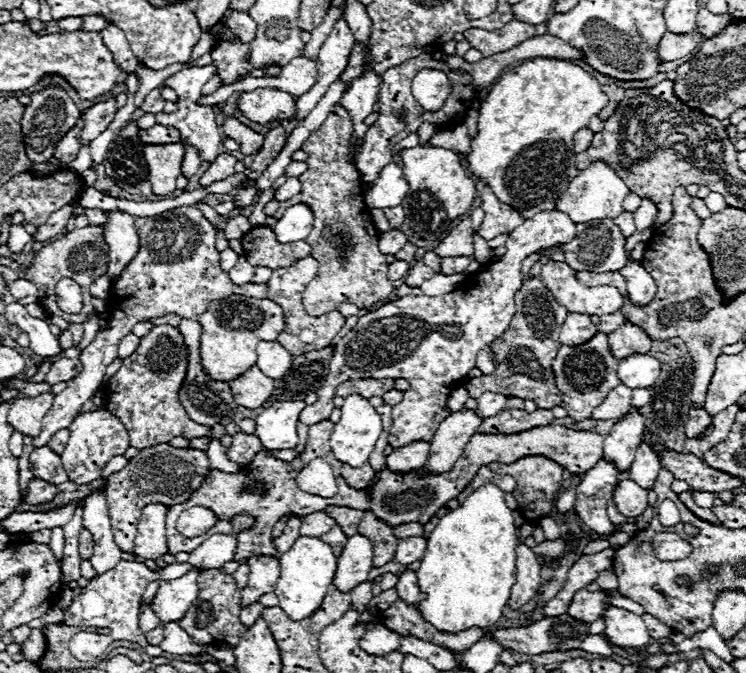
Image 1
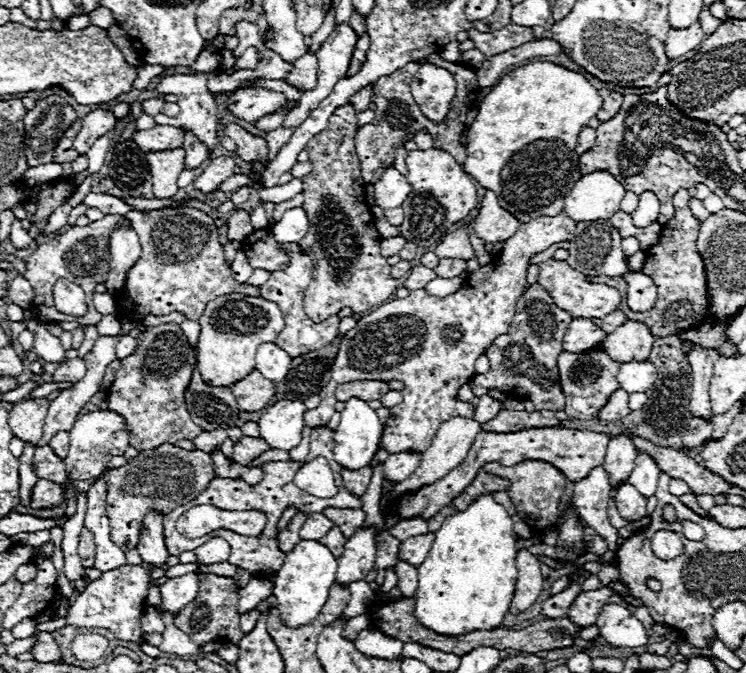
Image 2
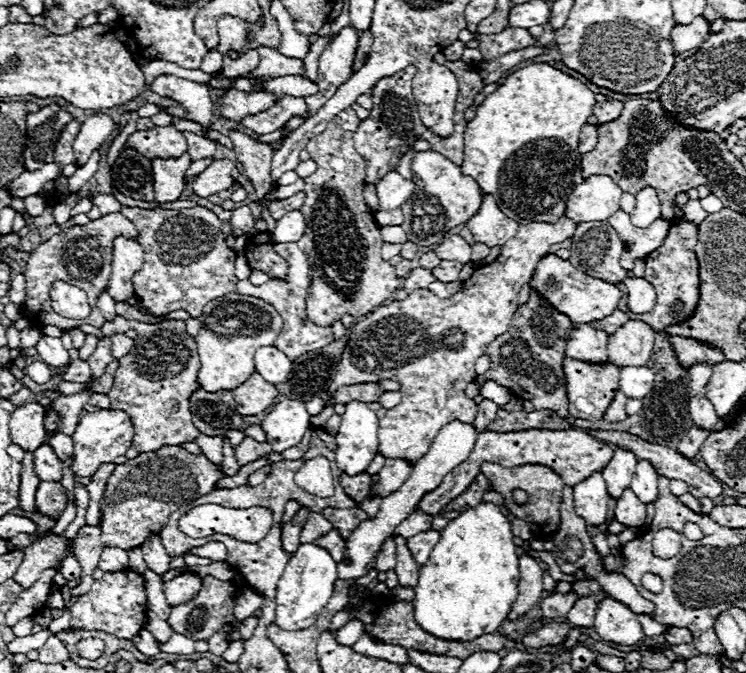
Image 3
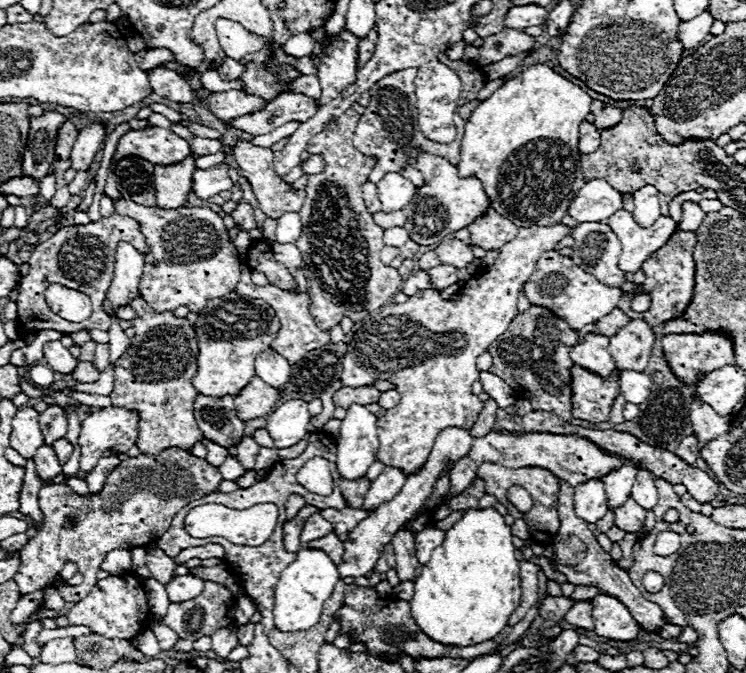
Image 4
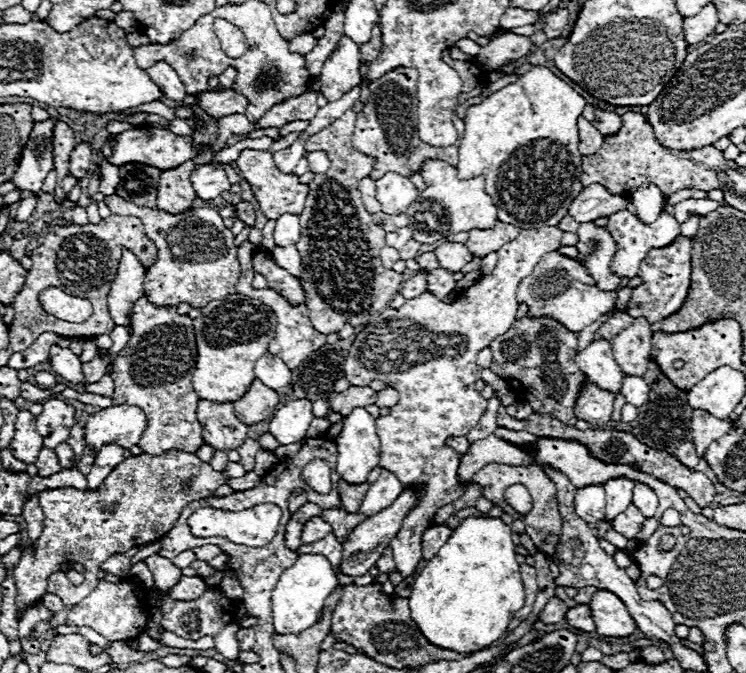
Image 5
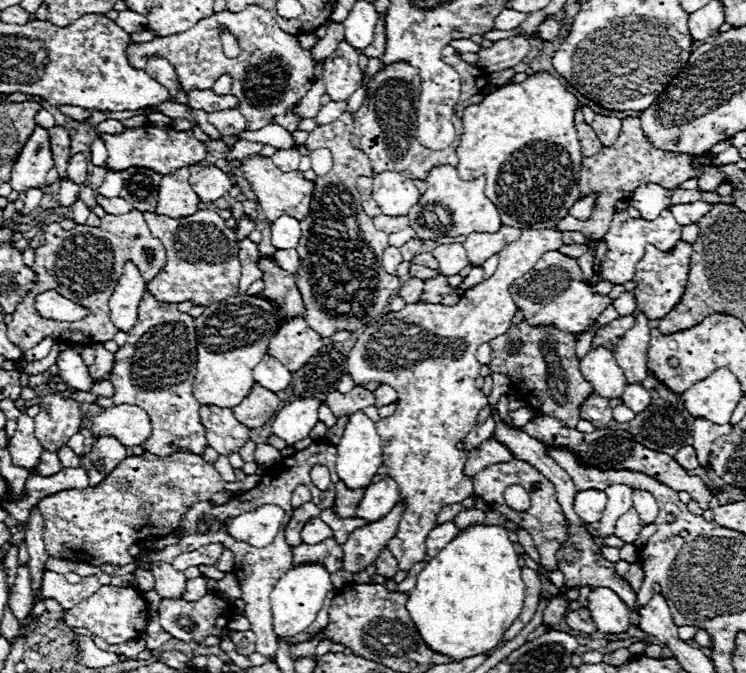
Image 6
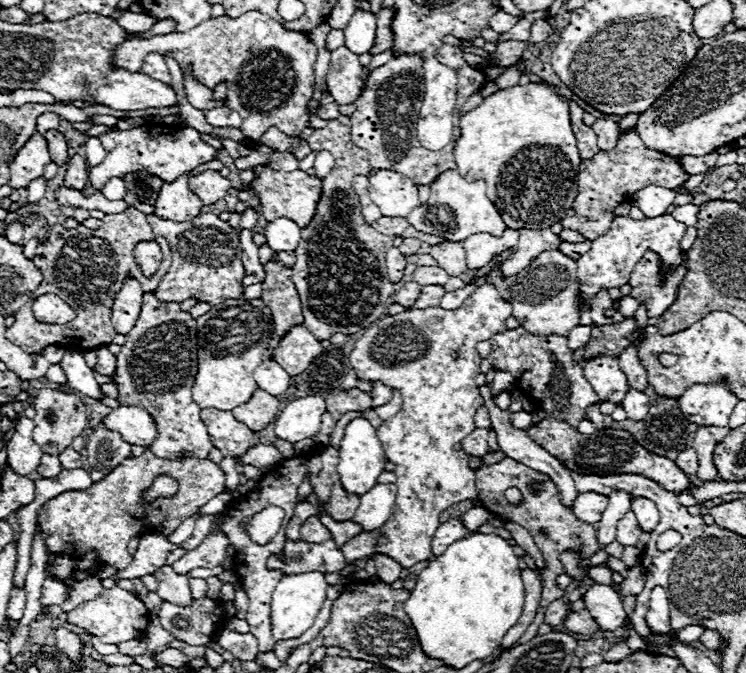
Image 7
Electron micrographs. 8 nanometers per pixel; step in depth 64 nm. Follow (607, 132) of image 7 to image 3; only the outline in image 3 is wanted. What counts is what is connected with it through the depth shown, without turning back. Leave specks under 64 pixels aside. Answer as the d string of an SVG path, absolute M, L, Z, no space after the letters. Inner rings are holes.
M598 94L598 96L596 96L594 116L596 116L596 120L598 120L598 126L602 126L602 124L608 124L608 122L616 120L616 118L620 116L620 112L622 112L622 102L618 102L618 100L608 102L608 100L606 100L606 96L602 96L602 94Z

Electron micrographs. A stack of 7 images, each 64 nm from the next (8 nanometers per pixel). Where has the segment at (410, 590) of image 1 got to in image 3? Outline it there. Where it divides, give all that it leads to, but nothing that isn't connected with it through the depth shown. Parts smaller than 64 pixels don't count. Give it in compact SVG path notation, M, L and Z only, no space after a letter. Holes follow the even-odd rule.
M394 536L396 542L396 576L400 580L402 586L416 586L418 582L418 564L412 558L410 550L408 550L408 540L402 536Z

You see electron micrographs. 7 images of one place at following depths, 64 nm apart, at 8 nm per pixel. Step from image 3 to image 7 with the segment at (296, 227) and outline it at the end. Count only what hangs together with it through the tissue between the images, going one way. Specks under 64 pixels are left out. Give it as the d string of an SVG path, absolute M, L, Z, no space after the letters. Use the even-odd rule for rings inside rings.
M276 218L274 222L268 222L268 226L264 228L262 234L266 238L266 244L274 252L296 250L298 242L300 242L300 228L288 218Z

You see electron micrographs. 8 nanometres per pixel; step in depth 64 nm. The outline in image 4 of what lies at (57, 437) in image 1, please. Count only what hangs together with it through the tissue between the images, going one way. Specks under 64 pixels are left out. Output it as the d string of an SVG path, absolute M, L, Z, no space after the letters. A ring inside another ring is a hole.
M60 438L60 442L54 442L52 446L54 446L54 450L56 450L56 456L60 458L60 464L64 466L64 464L68 462L70 454L72 454L72 444L70 444L66 438Z

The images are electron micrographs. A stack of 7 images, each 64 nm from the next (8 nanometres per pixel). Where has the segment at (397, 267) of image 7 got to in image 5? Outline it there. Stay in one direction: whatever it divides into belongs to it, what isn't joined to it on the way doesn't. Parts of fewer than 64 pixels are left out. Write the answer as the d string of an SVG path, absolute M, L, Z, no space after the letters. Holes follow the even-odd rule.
M386 246L386 248L382 250L382 254L380 254L380 260L382 260L382 264L390 270L390 268L394 266L394 262L396 262L396 260L400 260L400 254L398 254L398 250L396 250L396 248Z

